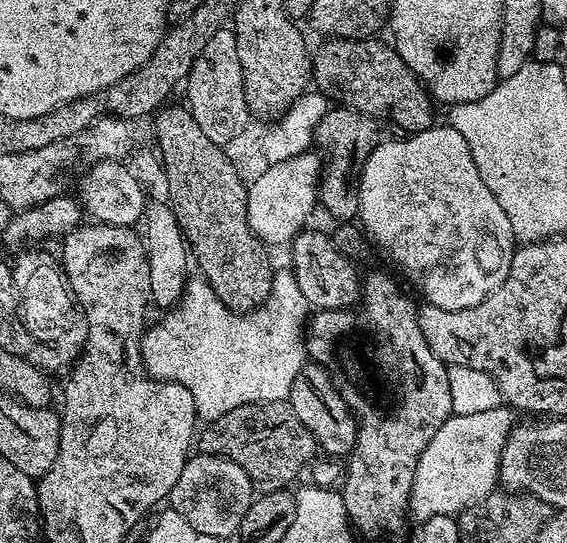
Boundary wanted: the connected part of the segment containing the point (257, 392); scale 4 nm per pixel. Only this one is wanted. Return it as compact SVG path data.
M290 270L283 271L274 276L271 280L271 292L269 297L260 307L253 311L240 313L226 307L217 297L217 293L213 293L213 289L208 285L206 279L199 277L199 285L195 285L193 289L184 287L183 296L187 298L187 307L183 307L183 315L181 317L173 317L170 319L164 314L160 318L160 323L153 322L146 328L143 333L143 342L141 344L143 353L143 368L146 369L148 376L153 379L166 379L169 383L180 383L185 385L185 389L189 389L189 393L193 393L193 405L195 406L196 416L200 420L210 421L219 419L225 413L229 413L238 407L244 407L250 403L277 403L286 400L291 393L293 385L293 377L297 377L297 373L303 368L303 364L307 359L307 349L305 346L305 328L309 322L309 304L307 298L301 293L301 289L297 285L294 274Z

